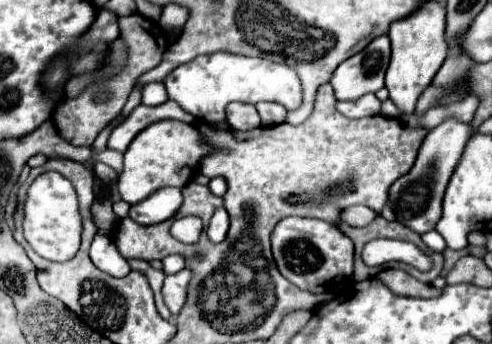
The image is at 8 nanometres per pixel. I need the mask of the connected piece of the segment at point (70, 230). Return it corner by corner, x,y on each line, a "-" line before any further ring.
47,171
47,173
41,173
31,183
31,187
27,189
27,199
23,203
23,231
25,231
27,243
37,255
59,263
75,257
81,243
83,223
77,207
77,195
69,179
65,179
57,171

